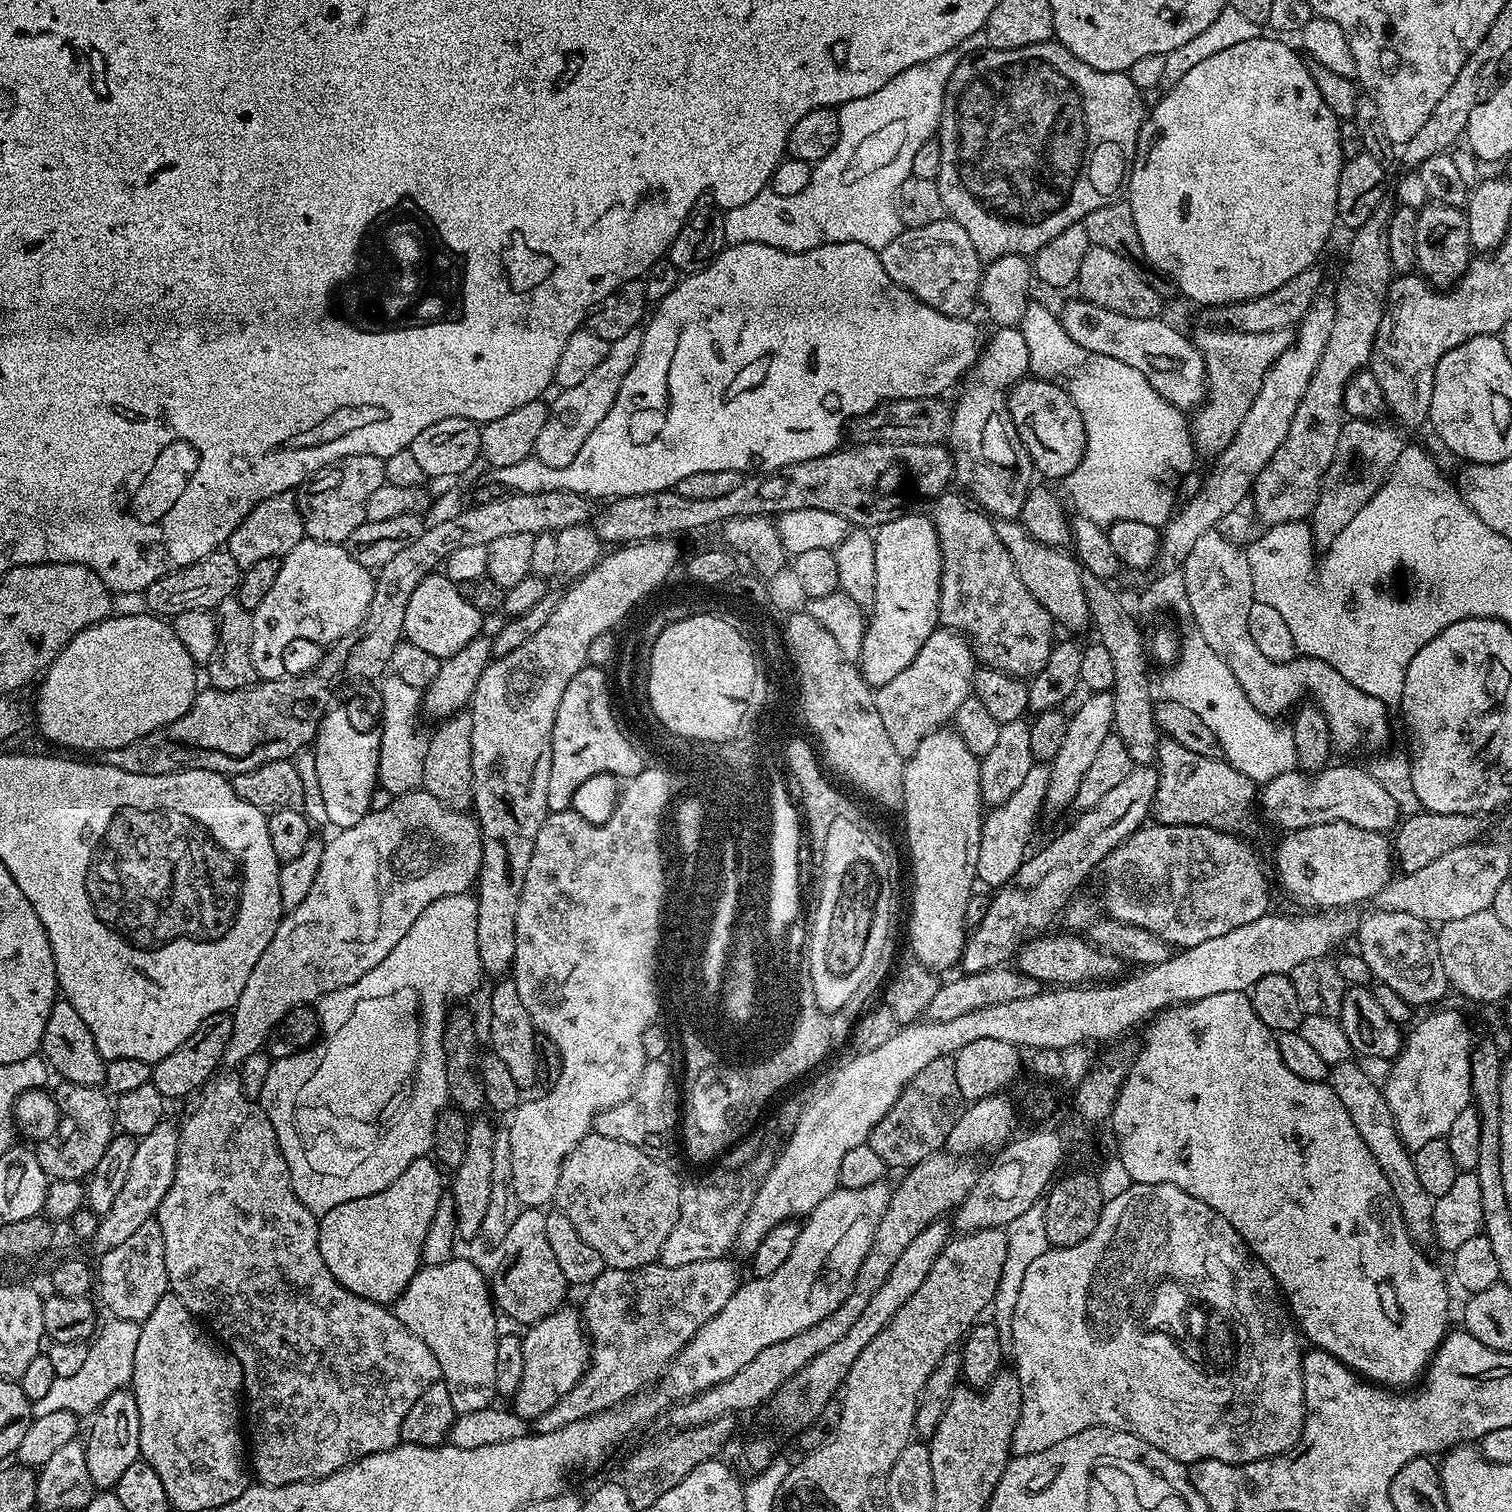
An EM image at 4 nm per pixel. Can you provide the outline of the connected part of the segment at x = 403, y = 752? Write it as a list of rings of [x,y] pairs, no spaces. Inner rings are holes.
[[[389,675],[384,682],[378,695],[378,704],[382,709],[378,784],[392,792],[393,797],[398,797],[403,792],[417,791],[422,785],[422,766],[426,762],[428,749],[425,733],[420,733],[422,692],[394,675]]]

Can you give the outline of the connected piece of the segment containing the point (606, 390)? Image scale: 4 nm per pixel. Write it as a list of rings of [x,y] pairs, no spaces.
[[[640,328],[630,330],[630,334],[622,334],[622,338],[611,341],[606,350],[606,358],[579,386],[570,386],[559,393],[556,401],[551,401],[546,418],[546,426],[542,426],[542,434],[538,434],[535,455],[546,466],[565,468],[574,462],[574,454],[582,450],[582,442],[590,438],[590,430],[606,418],[610,406],[614,406],[614,398],[618,398],[618,390],[622,390],[622,381],[630,374],[630,366],[638,358],[638,350],[642,350],[643,331]]]

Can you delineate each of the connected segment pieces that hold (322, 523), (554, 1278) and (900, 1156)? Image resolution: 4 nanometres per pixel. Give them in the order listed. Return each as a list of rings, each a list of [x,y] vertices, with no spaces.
[[[358,454],[336,461],[331,467],[321,468],[311,480],[295,489],[296,505],[304,523],[307,539],[331,544],[344,544],[368,519],[366,502],[370,494],[385,484],[384,461],[379,456]]]
[[[524,1208],[518,1214],[514,1226],[510,1226],[510,1234],[502,1242],[504,1248],[504,1261],[496,1272],[496,1277],[491,1277],[490,1291],[495,1304],[501,1313],[504,1312],[512,1320],[517,1320],[523,1326],[531,1326],[542,1318],[554,1314],[559,1308],[565,1307],[570,1291],[566,1274],[558,1266],[558,1258],[554,1258],[554,1250],[550,1250],[550,1242],[546,1239],[546,1215],[538,1208]]]
[[[939,1056],[930,1062],[930,1066],[914,1074],[914,1078],[902,1090],[898,1102],[894,1102],[891,1110],[874,1126],[866,1143],[889,1169],[913,1168],[933,1152],[945,1147],[950,1130],[954,1130],[954,1122],[958,1122],[965,1107],[966,1101],[959,1092],[953,1057]]]

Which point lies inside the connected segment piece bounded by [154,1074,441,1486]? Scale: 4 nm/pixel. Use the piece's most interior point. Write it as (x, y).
(328, 1375)

